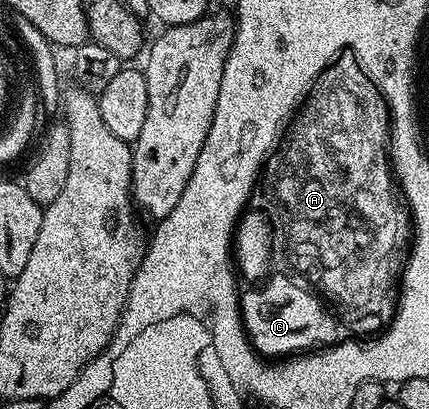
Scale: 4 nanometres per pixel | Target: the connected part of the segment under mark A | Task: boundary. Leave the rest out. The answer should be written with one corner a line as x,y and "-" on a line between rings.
341,51
340,55
333,59
331,65
325,67
324,71
320,73
320,77
313,84
305,102
301,105
299,111
295,113
290,126
291,128
279,143
279,146
268,157
262,169
263,183
264,180
268,183
268,192
272,195
273,202
284,211
284,232
288,235
288,252
292,255
292,260
296,263
297,270
313,285
308,284
335,309
341,321
344,319
356,331
353,333
379,333
381,329
392,323
394,284
400,280
400,271
404,263
406,263
406,253
410,248
410,216
402,207
401,201
398,199
397,189
394,187
394,173
390,167
390,117
388,115
388,106
384,103
384,97
380,95
380,91
372,85
372,80
367,71
361,68
355,51

